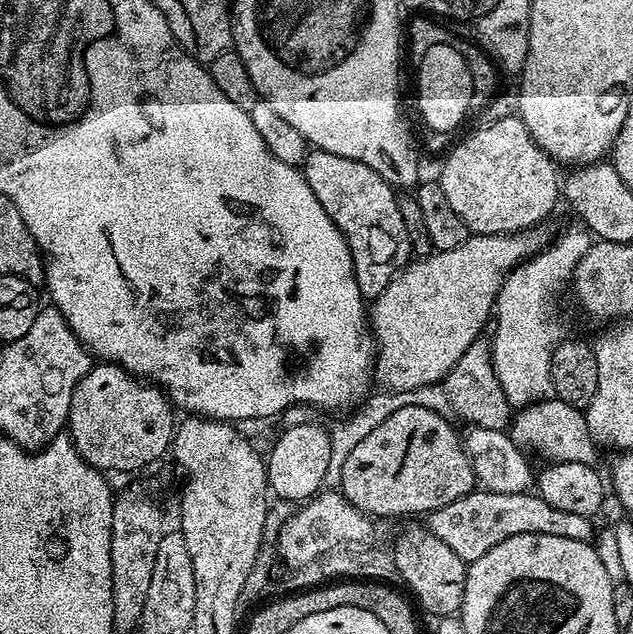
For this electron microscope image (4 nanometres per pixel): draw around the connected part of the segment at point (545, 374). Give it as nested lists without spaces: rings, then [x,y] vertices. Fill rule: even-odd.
[[[576,227],[562,232],[543,251],[518,264],[504,278],[502,289],[496,295],[493,329],[495,323],[496,327],[494,337],[490,339],[492,361],[498,381],[513,408],[521,409],[555,398],[552,353],[561,342],[562,327],[560,323],[550,321],[548,315],[552,315],[552,299],[561,302],[563,291],[571,284],[572,270],[594,242],[587,230]]]

